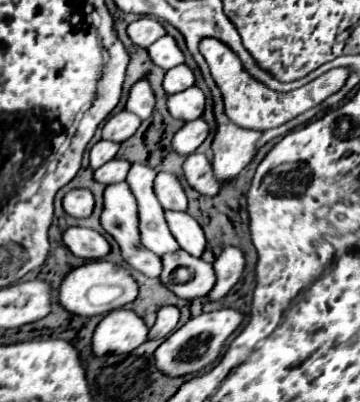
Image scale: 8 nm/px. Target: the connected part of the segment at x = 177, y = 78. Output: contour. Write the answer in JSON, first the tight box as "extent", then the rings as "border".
{"extent":[164,65,194,93],"border":[[[178,65],[178,67],[172,67],[166,71],[166,77],[164,77],[164,89],[166,93],[178,93],[178,91],[184,91],[188,87],[194,85],[194,73],[188,65]]]}

